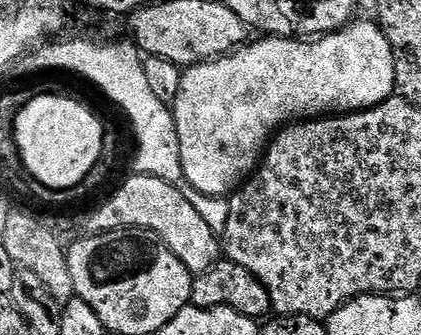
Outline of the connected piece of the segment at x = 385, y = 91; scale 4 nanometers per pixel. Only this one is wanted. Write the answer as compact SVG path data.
M354 20L336 33L316 39L262 36L250 40L224 57L190 65L181 74L179 95L171 103L173 122L177 128L184 184L208 197L228 198L254 176L271 138L282 127L301 119L322 115L344 115L372 109L394 96L395 59L387 35L376 20Z

